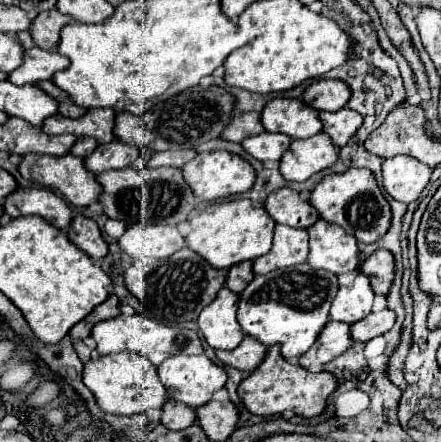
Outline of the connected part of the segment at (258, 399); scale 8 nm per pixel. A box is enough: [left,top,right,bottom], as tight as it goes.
[238,346,336,418]

